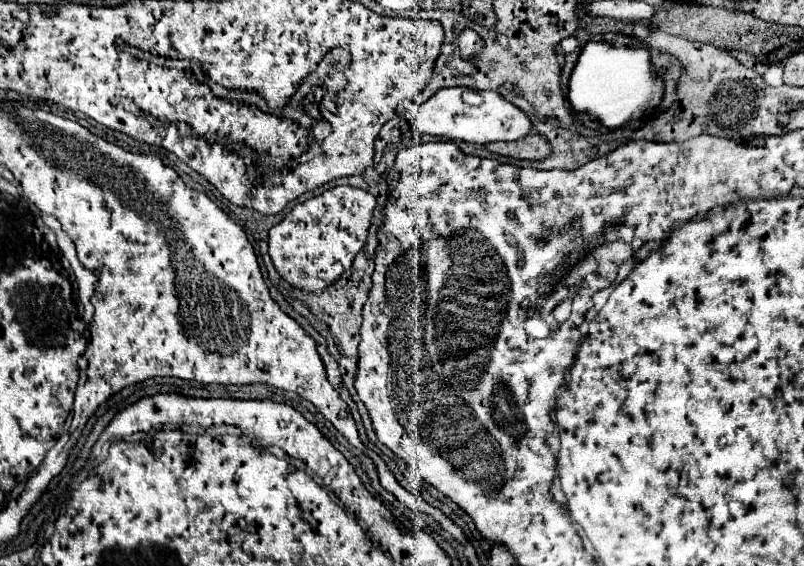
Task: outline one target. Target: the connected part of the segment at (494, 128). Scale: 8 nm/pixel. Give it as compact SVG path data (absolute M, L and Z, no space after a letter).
M440 89L436 95L432 95L426 103L422 103L414 115L414 129L418 133L428 133L428 135L440 135L452 141L466 141L466 143L476 143L476 145L486 145L486 143L496 143L496 141L518 141L522 137L528 137L532 133L532 121L502 99L494 91L484 93L484 101L478 107L468 107L462 101L462 89Z

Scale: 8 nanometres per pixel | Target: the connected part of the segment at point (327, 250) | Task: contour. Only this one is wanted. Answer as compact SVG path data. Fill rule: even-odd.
M348 185L334 187L296 205L282 223L270 229L268 255L278 275L304 293L324 291L332 281L340 279L340 273L350 269L356 253L366 245L374 209L374 195Z

